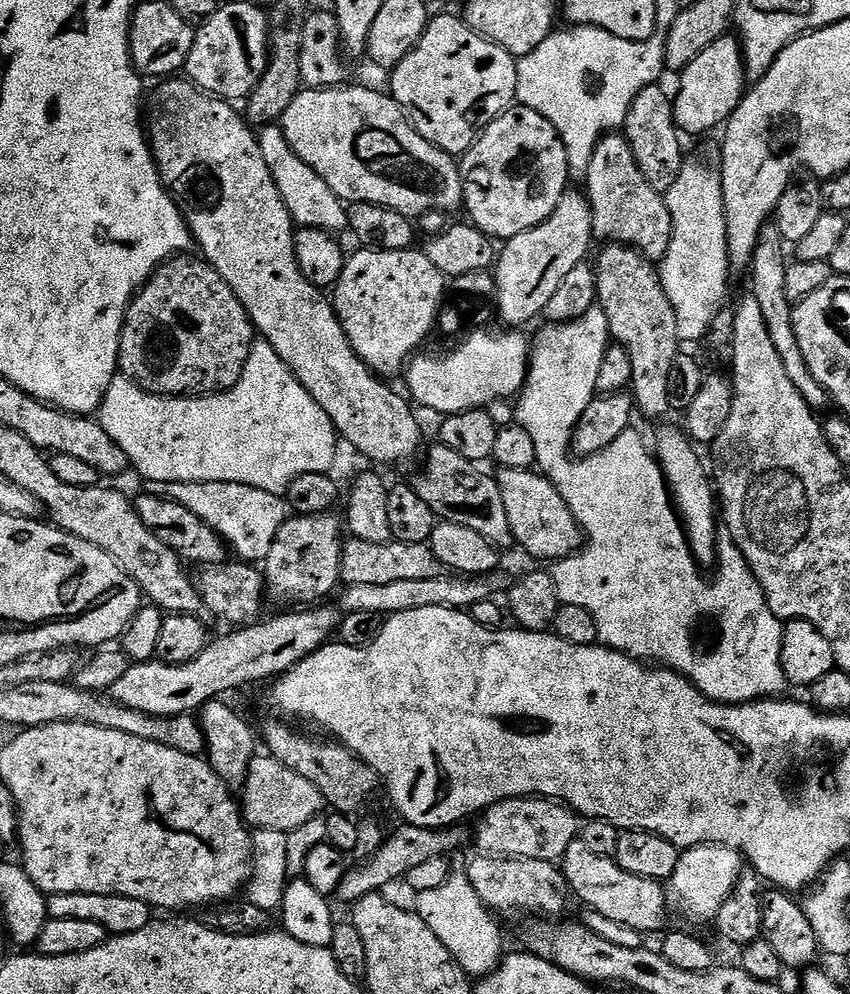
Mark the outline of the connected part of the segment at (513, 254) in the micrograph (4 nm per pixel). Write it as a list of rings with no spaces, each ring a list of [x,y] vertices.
[[[569,190],[544,224],[510,238],[499,249],[494,266],[499,319],[504,319],[508,326],[524,326],[520,324],[528,324],[535,316],[539,317],[546,310],[546,302],[550,302],[558,286],[562,286],[562,278],[566,278],[574,266],[589,259],[588,247],[591,244],[594,244],[592,206],[583,191]]]

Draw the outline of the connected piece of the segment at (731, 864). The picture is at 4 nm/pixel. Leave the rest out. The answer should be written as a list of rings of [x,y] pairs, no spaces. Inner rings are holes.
[[[699,844],[696,848],[683,849],[678,866],[666,884],[671,907],[675,911],[677,908],[688,920],[715,921],[722,902],[726,902],[744,867],[746,861],[740,851],[724,844]]]

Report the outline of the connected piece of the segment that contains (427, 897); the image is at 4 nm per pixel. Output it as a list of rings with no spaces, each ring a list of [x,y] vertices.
[[[449,875],[442,886],[417,892],[414,899],[416,915],[426,922],[426,926],[430,926],[430,930],[434,930],[434,934],[438,934],[438,942],[450,950],[450,954],[464,967],[469,977],[483,978],[501,963],[505,948],[500,928],[496,925],[497,917],[485,906],[482,898],[478,898],[478,890],[470,886],[467,875]]]

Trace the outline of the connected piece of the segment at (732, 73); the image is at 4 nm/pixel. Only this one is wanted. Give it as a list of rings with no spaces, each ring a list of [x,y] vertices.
[[[735,35],[723,36],[718,38],[718,42],[706,46],[706,50],[702,50],[702,54],[698,54],[698,58],[694,58],[694,62],[690,62],[690,66],[680,73],[680,87],[674,93],[672,106],[676,127],[681,133],[700,136],[703,132],[712,132],[716,127],[719,129],[727,125],[744,97],[744,80],[744,50]]]

